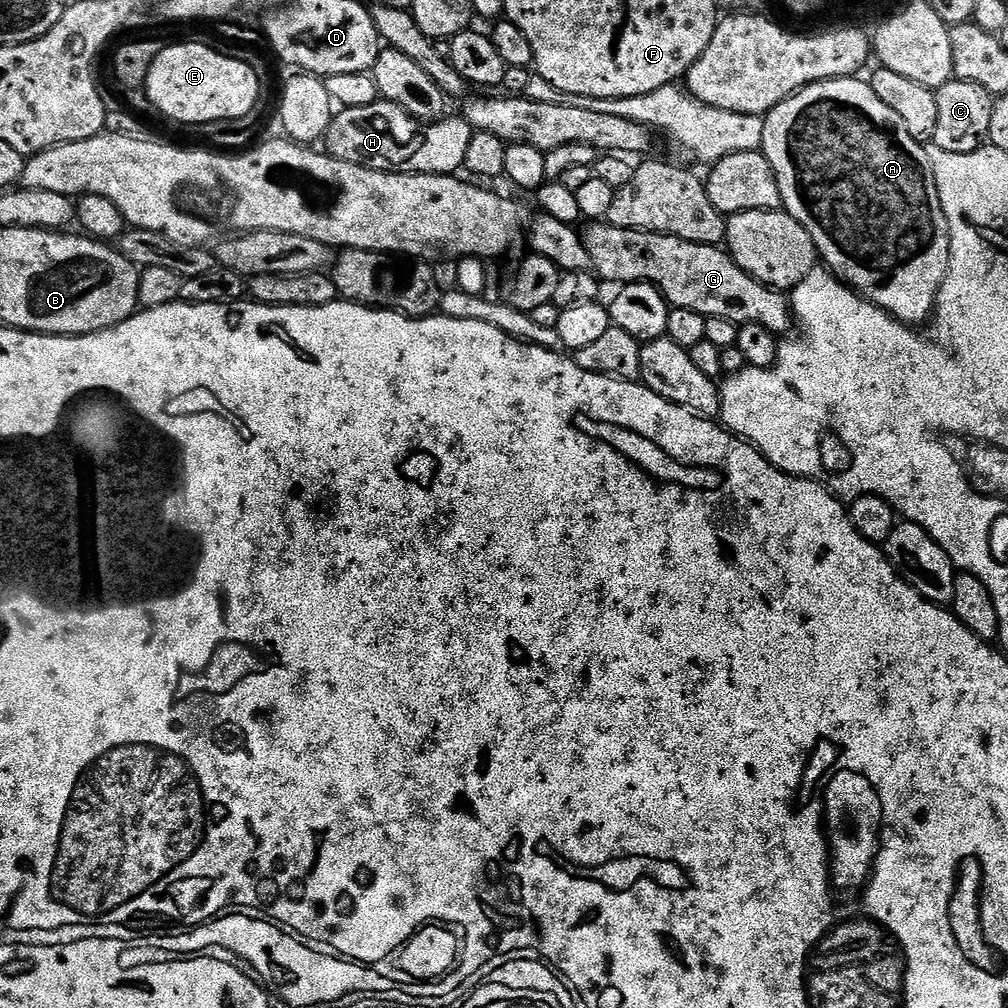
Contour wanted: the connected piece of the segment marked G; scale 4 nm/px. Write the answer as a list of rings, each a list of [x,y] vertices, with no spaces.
[[[592,222],[587,225],[588,229],[583,229],[582,239],[586,250],[590,254],[592,259],[592,268],[594,269],[595,275],[599,277],[601,281],[616,284],[615,286],[623,286],[626,284],[652,284],[657,288],[665,300],[668,301],[672,308],[681,308],[682,310],[694,310],[698,314],[702,314],[707,319],[713,320],[714,318],[722,318],[726,322],[735,324],[737,326],[742,324],[761,324],[766,326],[766,330],[770,330],[773,334],[781,334],[788,327],[793,327],[794,317],[792,315],[792,305],[789,297],[785,295],[783,291],[770,288],[767,284],[758,282],[750,274],[746,274],[746,270],[742,270],[742,266],[738,266],[732,261],[731,255],[723,247],[715,244],[699,244],[698,242],[686,242],[682,238],[674,238],[673,236],[667,236],[661,232],[643,232],[642,230],[630,230],[629,228],[619,228],[613,224],[607,222]]]

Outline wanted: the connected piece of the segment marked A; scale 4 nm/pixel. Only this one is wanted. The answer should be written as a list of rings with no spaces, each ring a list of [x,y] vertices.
[[[845,78],[842,80],[819,80],[801,88],[790,98],[786,98],[774,110],[764,117],[764,143],[762,151],[770,162],[774,174],[778,178],[778,190],[782,194],[783,211],[789,212],[801,226],[814,238],[814,246],[819,259],[833,272],[841,282],[848,285],[852,291],[863,296],[865,300],[876,304],[883,312],[899,320],[901,324],[920,326],[924,319],[933,315],[936,299],[944,280],[950,274],[948,264],[953,263],[952,242],[953,233],[948,226],[948,219],[942,210],[942,202],[938,198],[938,186],[934,182],[934,170],[930,166],[928,149],[925,145],[910,138],[910,130],[902,123],[902,118],[878,94],[874,94],[871,83],[867,79]]]

